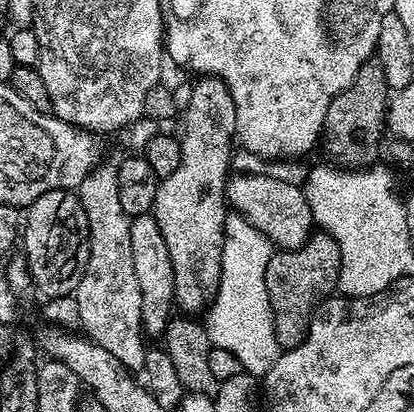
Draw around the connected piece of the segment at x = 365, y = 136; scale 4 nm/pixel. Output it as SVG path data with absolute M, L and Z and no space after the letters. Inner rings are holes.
M375 56L362 65L362 71L328 104L326 124L324 127L324 143L326 154L331 163L348 170L365 170L367 166L379 161L378 145L382 142L382 134L387 133L386 112L390 105L392 91L388 80L384 80L384 68Z

